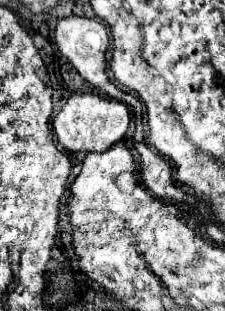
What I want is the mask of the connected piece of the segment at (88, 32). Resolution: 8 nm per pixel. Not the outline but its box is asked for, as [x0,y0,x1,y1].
[55,16,139,102]

